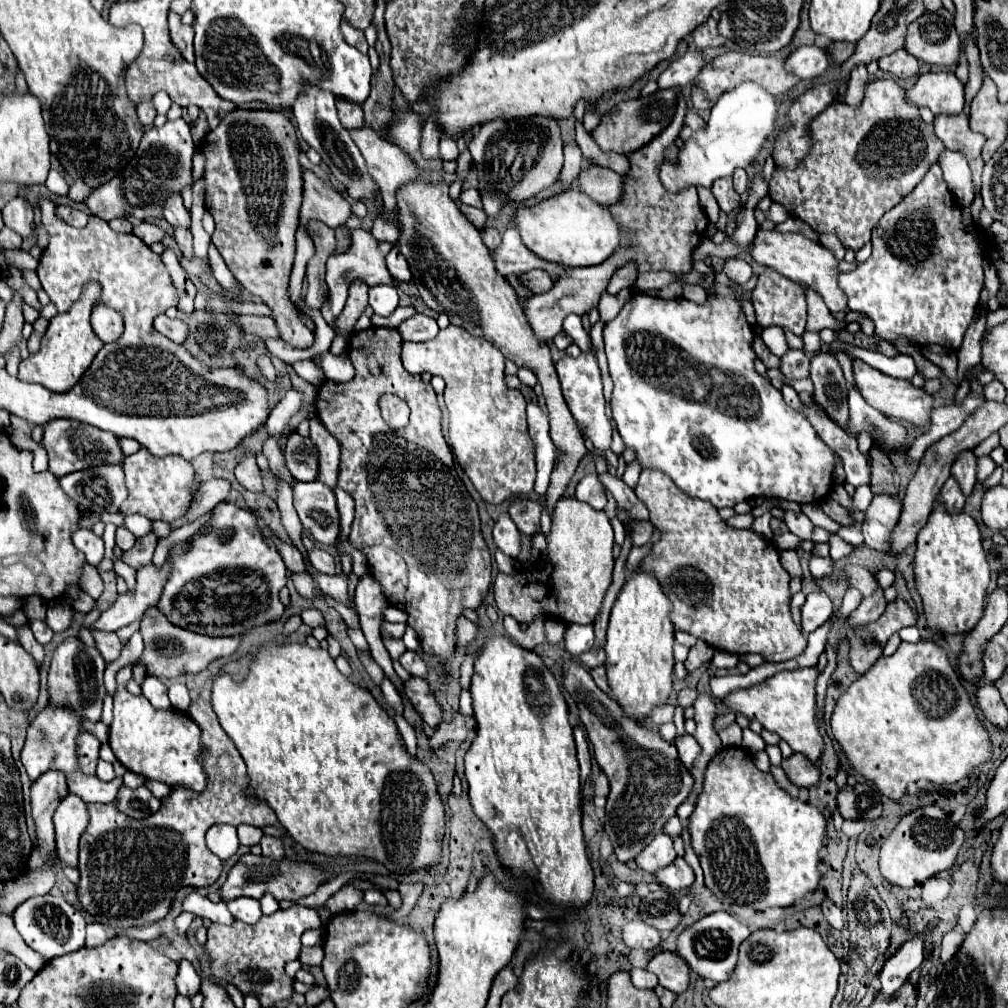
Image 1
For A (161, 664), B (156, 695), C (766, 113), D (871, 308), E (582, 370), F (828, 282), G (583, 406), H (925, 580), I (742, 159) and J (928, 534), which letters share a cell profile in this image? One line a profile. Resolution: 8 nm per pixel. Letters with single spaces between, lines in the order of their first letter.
A
B
C I
D
E G
F
H J

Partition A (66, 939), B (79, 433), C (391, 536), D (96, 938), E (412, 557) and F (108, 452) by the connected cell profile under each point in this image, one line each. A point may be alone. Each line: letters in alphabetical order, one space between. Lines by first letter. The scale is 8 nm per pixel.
A
B F
C E
D

